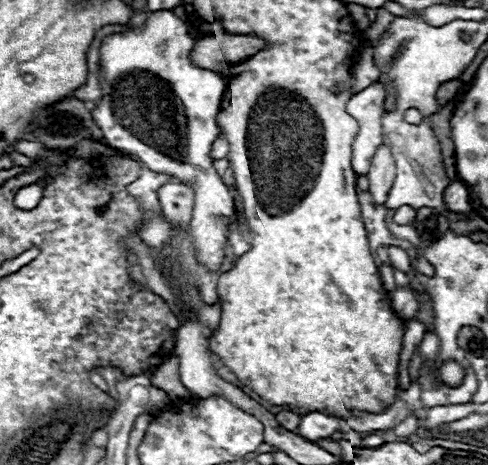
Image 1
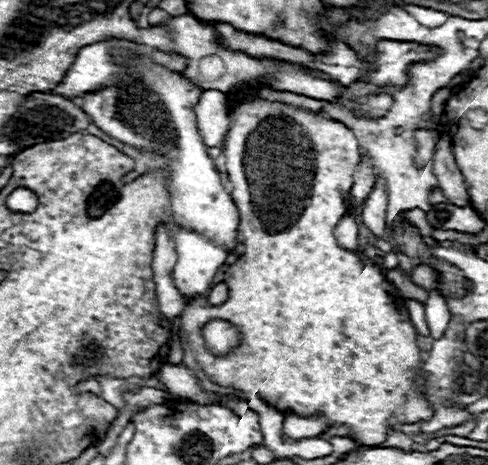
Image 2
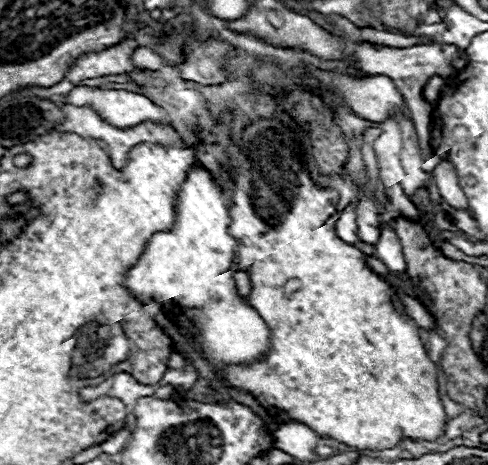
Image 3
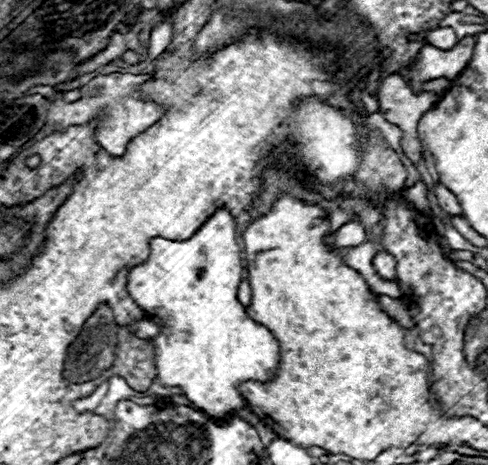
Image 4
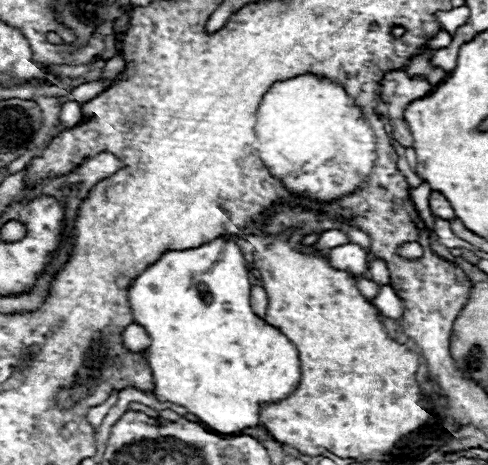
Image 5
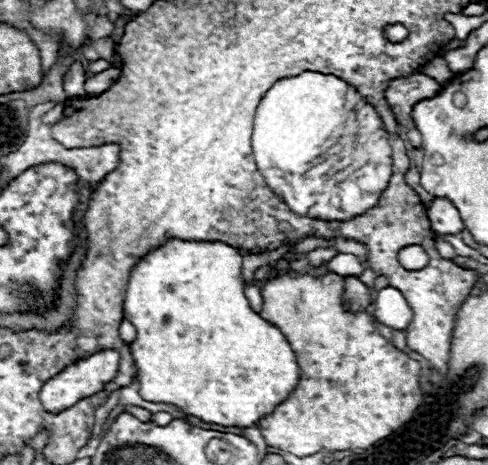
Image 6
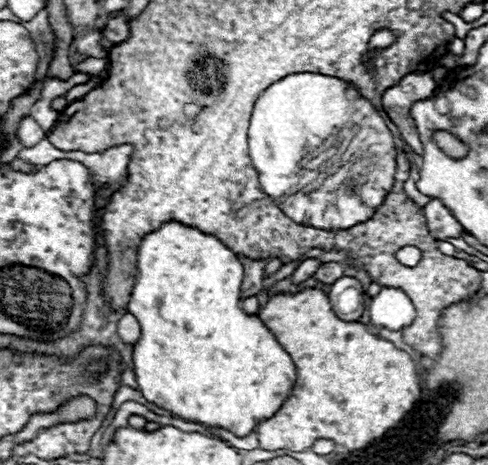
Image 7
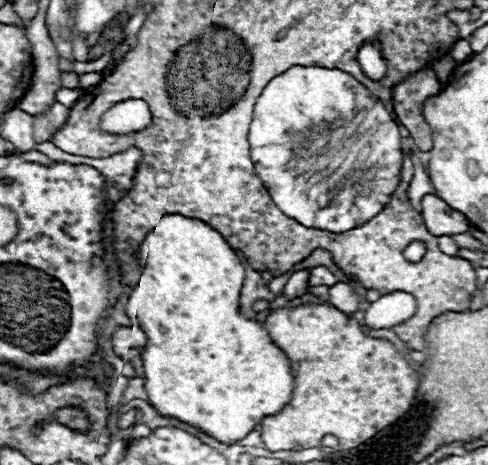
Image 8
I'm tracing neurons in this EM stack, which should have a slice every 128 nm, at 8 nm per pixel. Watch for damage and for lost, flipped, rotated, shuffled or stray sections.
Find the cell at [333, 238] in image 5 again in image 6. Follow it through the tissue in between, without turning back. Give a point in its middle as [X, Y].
[319, 256]

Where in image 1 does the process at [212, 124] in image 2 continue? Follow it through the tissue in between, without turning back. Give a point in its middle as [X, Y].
[220, 150]

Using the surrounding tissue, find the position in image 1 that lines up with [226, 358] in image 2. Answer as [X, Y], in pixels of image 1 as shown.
[231, 360]

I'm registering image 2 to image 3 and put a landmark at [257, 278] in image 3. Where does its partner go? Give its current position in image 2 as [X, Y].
[247, 286]

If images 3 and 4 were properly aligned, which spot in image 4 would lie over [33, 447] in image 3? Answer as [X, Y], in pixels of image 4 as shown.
[25, 452]

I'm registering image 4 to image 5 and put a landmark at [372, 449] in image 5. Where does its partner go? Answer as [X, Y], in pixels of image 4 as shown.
[367, 447]

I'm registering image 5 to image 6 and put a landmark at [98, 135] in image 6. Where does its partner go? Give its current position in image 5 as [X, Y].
[104, 140]

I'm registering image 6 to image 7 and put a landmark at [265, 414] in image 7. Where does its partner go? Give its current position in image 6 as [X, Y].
[267, 415]

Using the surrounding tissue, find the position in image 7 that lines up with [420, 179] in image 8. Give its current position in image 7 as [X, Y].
[417, 187]

